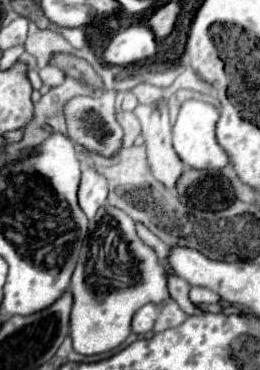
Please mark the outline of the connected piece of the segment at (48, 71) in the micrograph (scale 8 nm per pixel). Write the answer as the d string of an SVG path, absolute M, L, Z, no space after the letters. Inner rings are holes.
M43 66L39 70L39 78L43 80L45 86L57 86L57 84L61 84L65 80L65 74L57 66Z

